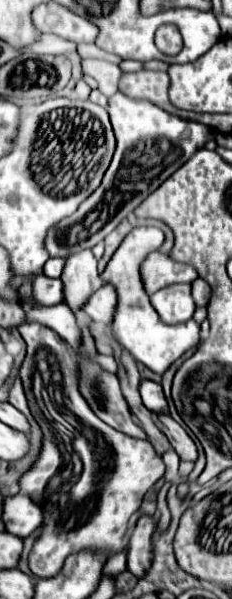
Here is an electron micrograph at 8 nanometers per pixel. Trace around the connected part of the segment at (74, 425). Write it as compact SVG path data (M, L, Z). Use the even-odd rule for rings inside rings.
M23 323L19 325L19 333L27 343L27 357L21 365L21 379L25 387L25 395L29 399L29 407L33 417L43 429L43 451L31 471L27 471L19 485L25 495L29 495L37 505L41 505L45 513L43 533L33 545L29 555L29 567L37 577L55 577L67 555L77 553L85 547L107 549L115 553L123 547L123 533L131 515L139 509L143 495L161 479L165 465L161 457L153 451L149 441L127 437L125 433L115 431L107 423L95 417L89 409L87 401L81 397L77 389L77 353L75 349L65 343L55 331L45 325L37 323Z

